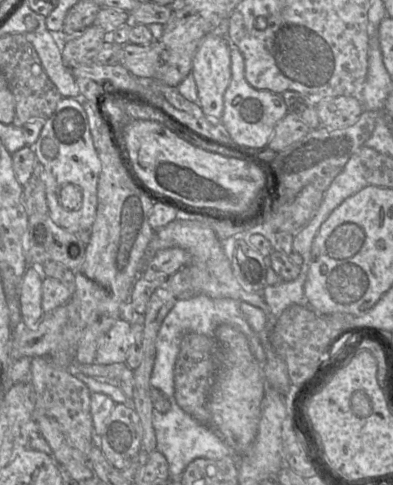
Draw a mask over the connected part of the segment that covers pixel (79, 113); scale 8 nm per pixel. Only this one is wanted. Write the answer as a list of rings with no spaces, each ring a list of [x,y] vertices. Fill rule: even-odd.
[[[63,97],[40,132],[32,147],[36,160],[43,166],[42,180],[53,222],[76,234],[90,230],[97,212],[97,188],[101,161],[94,147],[89,122],[78,98]]]

